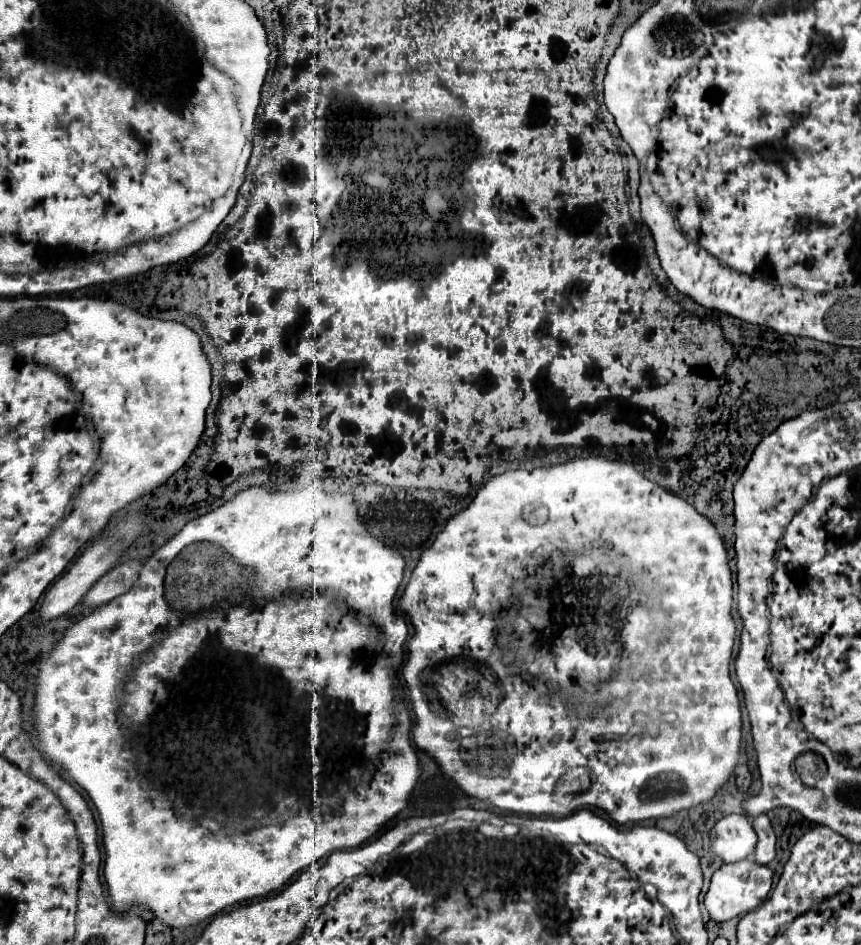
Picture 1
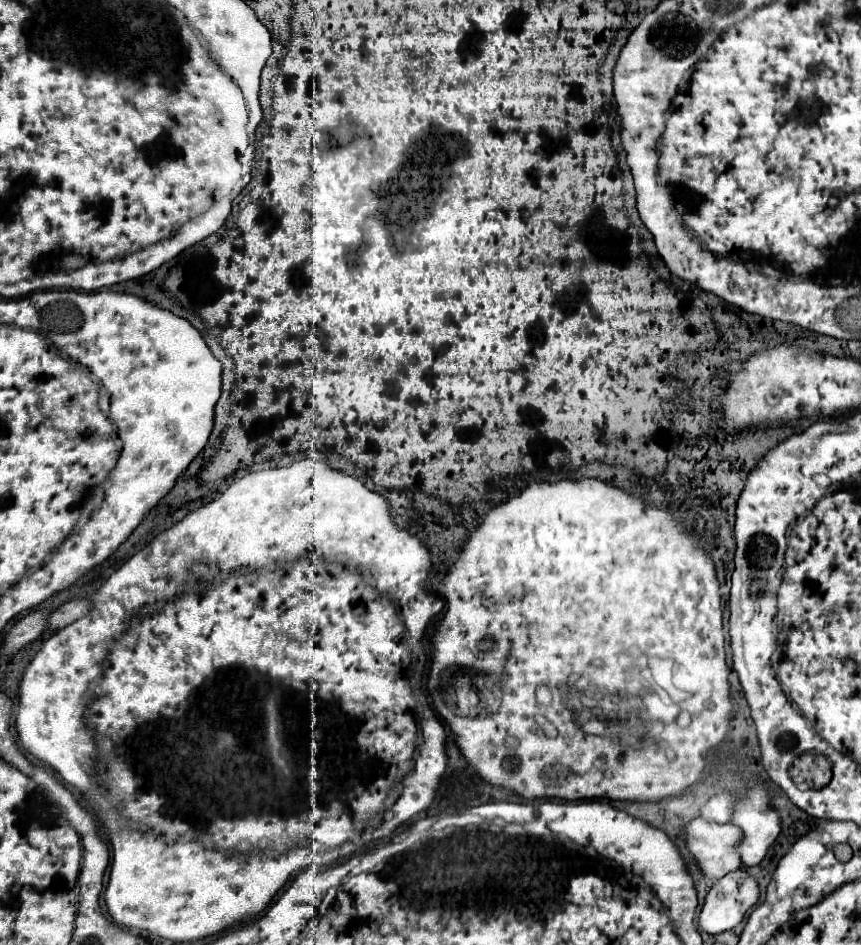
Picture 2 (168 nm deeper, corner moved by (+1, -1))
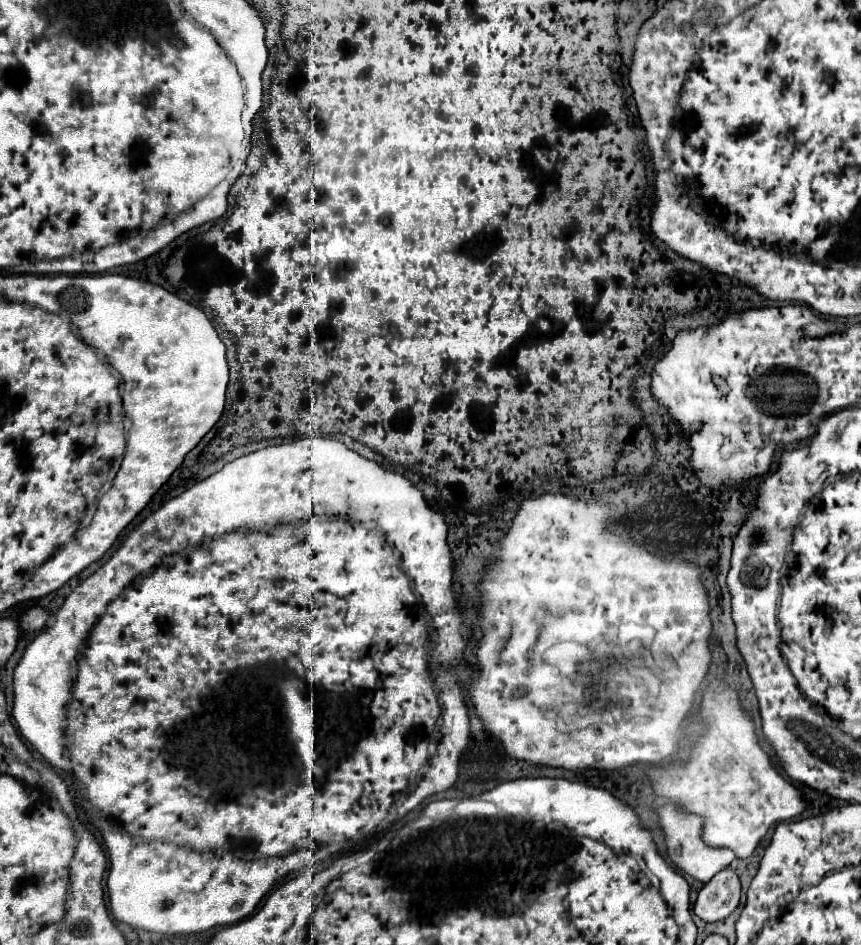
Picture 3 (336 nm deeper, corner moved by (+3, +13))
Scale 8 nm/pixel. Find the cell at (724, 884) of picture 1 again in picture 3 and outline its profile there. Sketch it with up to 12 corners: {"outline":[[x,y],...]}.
{"outline":[[725,868],[699,890],[693,912],[725,920],[741,900],[739,876]]}

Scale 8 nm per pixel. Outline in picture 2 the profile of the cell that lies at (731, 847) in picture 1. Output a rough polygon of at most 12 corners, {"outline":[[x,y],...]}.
{"outline":[[703,818],[685,824],[685,846],[703,876],[741,868],[739,828]]}

